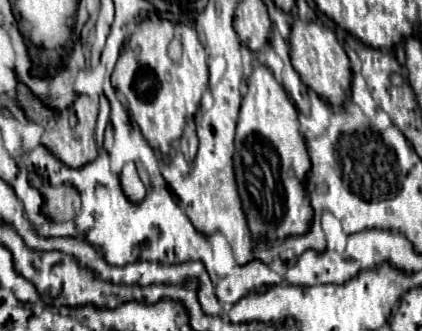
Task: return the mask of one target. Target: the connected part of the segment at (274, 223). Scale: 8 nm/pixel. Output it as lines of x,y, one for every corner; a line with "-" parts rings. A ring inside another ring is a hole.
256,65
240,107
234,155
236,183
254,237
264,235
276,239
306,233
310,229
314,211
308,205
302,185
308,169
310,157
300,135
296,107
288,101
286,91
276,77
266,67

